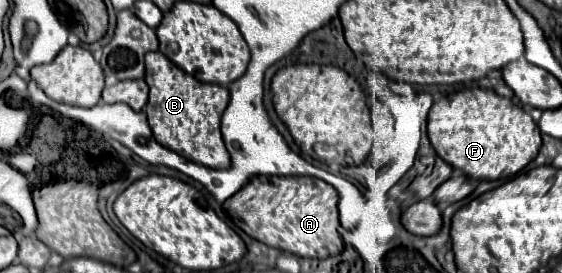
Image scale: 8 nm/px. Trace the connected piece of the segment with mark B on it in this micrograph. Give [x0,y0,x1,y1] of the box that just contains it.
[145,51,229,169]

